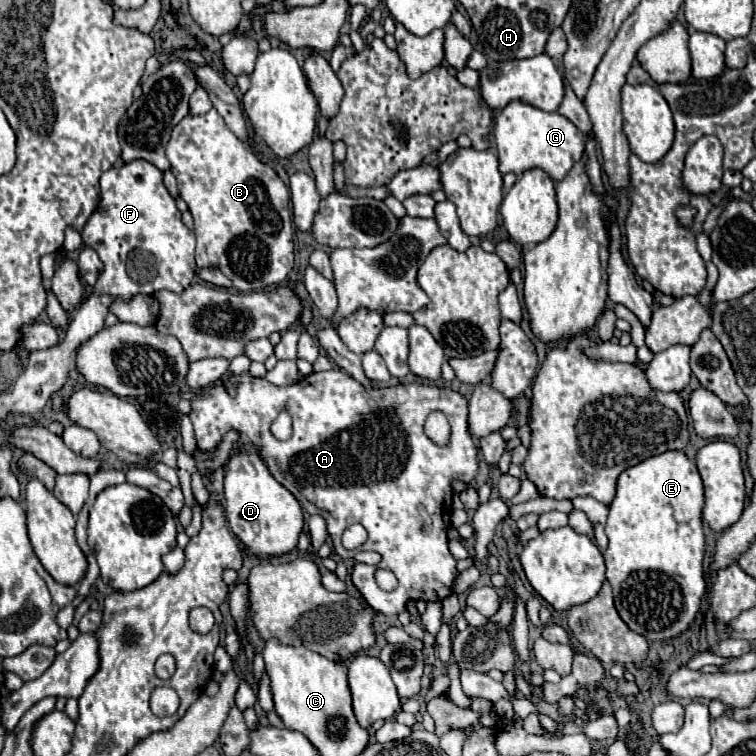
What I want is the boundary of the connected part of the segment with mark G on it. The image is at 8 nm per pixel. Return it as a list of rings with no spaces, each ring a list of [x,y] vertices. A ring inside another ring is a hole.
[[[511,101],[495,119],[495,143],[501,173],[521,175],[527,169],[541,167],[551,179],[561,181],[585,151],[585,135],[563,115],[547,113],[523,101]]]

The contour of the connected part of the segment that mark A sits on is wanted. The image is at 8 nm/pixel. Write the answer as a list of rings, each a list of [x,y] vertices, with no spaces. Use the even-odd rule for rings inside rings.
[[[331,369],[325,373],[311,373],[303,377],[295,385],[289,387],[275,387],[265,379],[253,377],[249,371],[243,375],[227,375],[223,385],[213,385],[199,393],[185,391],[181,399],[191,401],[191,423],[197,437],[197,447],[201,451],[211,451],[223,439],[229,429],[241,431],[237,443],[241,445],[257,445],[261,447],[261,455],[269,469],[277,467],[283,475],[295,481],[297,489],[319,509],[329,513],[327,529],[333,539],[333,547],[339,557],[349,559],[349,553],[341,545],[341,535],[345,527],[351,523],[361,523],[369,539],[361,547],[363,551],[377,551],[381,561],[377,569],[389,569],[395,573],[399,587],[391,593],[379,589],[375,577],[371,573],[369,589],[361,589],[365,601],[383,615],[397,615],[405,609],[407,601],[443,601],[453,593],[453,583],[459,575],[457,561],[447,549],[447,531],[451,527],[451,497],[453,497],[453,479],[463,483],[471,483],[477,477],[477,447],[469,435],[467,427],[467,399],[457,391],[425,385],[425,383],[411,383],[411,385],[397,385],[397,387],[363,387],[357,383],[349,373],[341,369]],[[229,385],[237,385],[237,393],[231,397],[227,393]],[[279,411],[287,411],[293,419],[293,435],[287,441],[279,441],[271,435],[269,427],[275,421]],[[441,411],[451,425],[449,443],[445,447],[433,443],[425,431],[425,419],[429,413]]]

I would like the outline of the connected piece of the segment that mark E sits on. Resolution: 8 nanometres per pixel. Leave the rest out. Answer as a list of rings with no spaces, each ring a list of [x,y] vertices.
[[[667,451],[655,455],[623,471],[617,481],[617,495],[609,505],[609,517],[605,523],[605,533],[609,537],[609,545],[603,553],[607,565],[607,581],[613,587],[619,617],[629,625],[629,629],[641,633],[649,641],[667,641],[679,637],[689,629],[697,611],[701,609],[701,597],[705,595],[705,577],[703,577],[705,533],[701,523],[701,511],[703,511],[701,475],[683,451]]]

